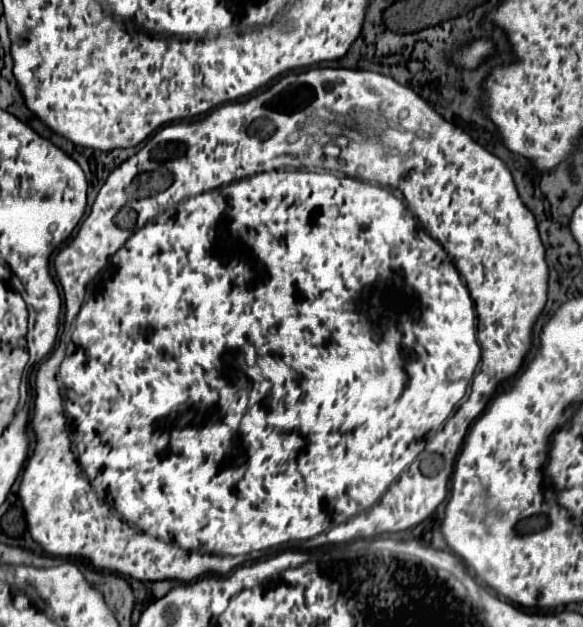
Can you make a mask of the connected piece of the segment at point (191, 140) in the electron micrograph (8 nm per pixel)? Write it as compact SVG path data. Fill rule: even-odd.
M313 67L313 69L301 71L301 73L289 73L289 75L281 77L277 83L273 83L269 89L265 89L263 93L251 97L251 99L245 101L245 103L227 103L227 105L221 105L219 109L211 111L211 113L209 113L205 119L201 119L201 121L173 123L173 125L167 125L167 127L163 127L161 131L157 131L157 133L145 143L143 149L139 149L133 157L129 157L127 161L123 161L119 167L115 167L115 169L111 171L111 175L107 177L105 185L101 187L99 195L97 195L97 199L95 199L95 203L93 203L93 207L91 207L89 217L83 221L81 229L79 229L77 235L75 235L75 239L69 241L63 249L57 251L57 255L55 255L55 271L57 271L57 277L59 277L59 281L61 281L61 285L63 285L63 291L65 291L65 327L70 327L70 324L73 321L73 315L77 315L77 317L75 317L75 327L73 327L71 341L67 343L67 351L60 348L56 349L54 355L52 353L47 361L41 363L39 373L36 374L36 399L31 427L33 427L33 431L35 431L37 441L35 441L33 455L27 459L27 465L25 465L25 469L23 469L23 479L21 479L21 487L19 487L19 499L21 499L21 503L23 503L23 511L25 511L25 519L27 519L27 529L29 529L31 537L33 537L33 541L39 543L42 551L48 555L57 557L69 557L69 555L73 555L73 557L83 557L83 559L87 559L87 561L89 561L93 567L97 567L97 569L115 571L115 573L121 573L121 575L125 575L125 577L133 577L133 579L137 579L137 581L165 581L165 579L177 579L177 581L183 581L183 583L191 583L191 581L195 581L195 579L201 577L201 575L215 573L215 569L211 569L211 567L215 567L215 565L211 565L211 557L215 557L215 555L247 555L247 553L251 553L251 551L269 549L269 547L275 547L275 545L287 543L287 541L305 541L305 539L311 539L311 537L315 537L315 535L319 535L319 533L321 533L321 545L325 545L325 543L345 543L345 541L351 541L351 539L369 539L369 537L375 537L375 535L379 535L379 533L405 531L405 529L409 529L409 527L419 525L421 521L425 521L425 519L437 509L437 505L445 499L445 495L447 495L447 483L449 483L451 473L453 473L453 469L455 469L455 459L457 459L457 455L459 455L459 449L461 449L461 443L463 443L463 439L465 439L465 435L467 435L469 425L475 421L475 417L477 417L477 415L485 409L485 405L491 401L491 397L495 395L497 387L499 387L501 383L505 383L507 379L511 379L511 377L519 371L519 367L521 367L521 363L523 363L523 359L525 359L529 347L531 347L533 325L535 325L537 317L541 315L541 311L543 311L543 307L545 307L545 301L547 301L547 273L549 273L549 271L547 271L547 263L545 263L545 247L543 247L543 243L541 243L541 237L539 237L539 231L537 231L535 217L533 217L533 213L525 207L525 203L521 201L521 197L519 197L519 193L517 193L517 189L515 189L513 177L511 177L509 169L505 167L505 163L503 163L499 157L495 157L493 153L489 153L485 147L481 147L479 143L475 143L465 131L461 131L459 127L455 127L453 123L445 121L445 119L443 119L433 107L429 107L417 93L413 93L413 89L403 87L403 85L399 85L395 79L391 79L391 77L387 77L387 75L381 75L381 73L359 71L359 69L343 69L343 67L337 67L337 69L333 69L333 67ZM317 121L333 121L337 133L341 133L341 135L331 135L331 133L315 133L315 135L311 135L307 129L309 129L311 123L317 125ZM327 140L329 142L321 147L321 141ZM315 171L345 171L343 173L347 173L347 175L351 175L351 177L335 177L333 173L315 173ZM373 181L377 181L377 183L381 183L381 185L389 185L389 187L399 189L399 191L405 195L407 203L409 203L409 211L423 223L423 227L425 227L429 233L427 233L423 227L419 227L419 223L417 223L415 217L407 211L405 203L403 203L399 197L395 197L389 189L385 189L385 187L381 187L381 185L373 185ZM121 207L137 207L137 215L139 215L139 217L137 217L137 225L141 227L143 221L145 221L145 227L141 227L141 229L137 229L137 231L133 233L133 229L131 229L131 227L135 227L135 211L133 211L133 219L129 219L129 221L125 223L125 227L119 229L119 225L115 225L113 219L115 219L115 215L117 215L117 211L119 211ZM459 273L465 277L469 289L465 287L465 283L463 283L463 279L461 279ZM397 315L399 315L399 321L401 321L401 323L395 321ZM479 347L481 347L481 367L479 367L479 373L477 373L475 379L473 379L475 367L477 367L477 363L479 363ZM58 371L59 377L61 377L61 383L63 383L62 385L65 387L65 399L59 387L57 387ZM471 379L473 379L473 385L471 385L471 393L469 393L467 401L461 403L459 409L453 413L455 405L463 399L463 395L465 395L465 391L467 391ZM433 455L441 457L443 463L441 463L441 467L435 467L435 473L433 473L433 475L427 475L427 473L421 471L421 461L427 459L427 457L433 457Z

